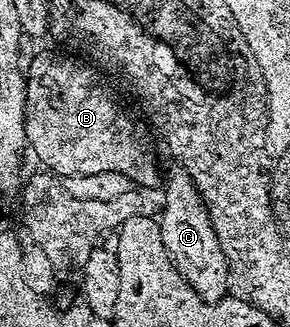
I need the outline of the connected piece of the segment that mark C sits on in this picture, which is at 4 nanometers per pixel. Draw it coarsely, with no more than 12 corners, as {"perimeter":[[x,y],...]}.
{"perimeter":[[166,175],[161,240],[206,302],[229,294],[225,252],[191,178]]}

